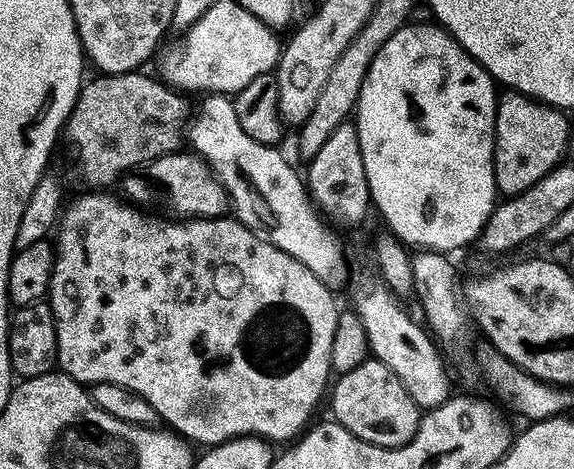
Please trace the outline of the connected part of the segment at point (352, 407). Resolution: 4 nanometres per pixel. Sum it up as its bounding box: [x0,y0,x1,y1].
[329,359,420,449]

